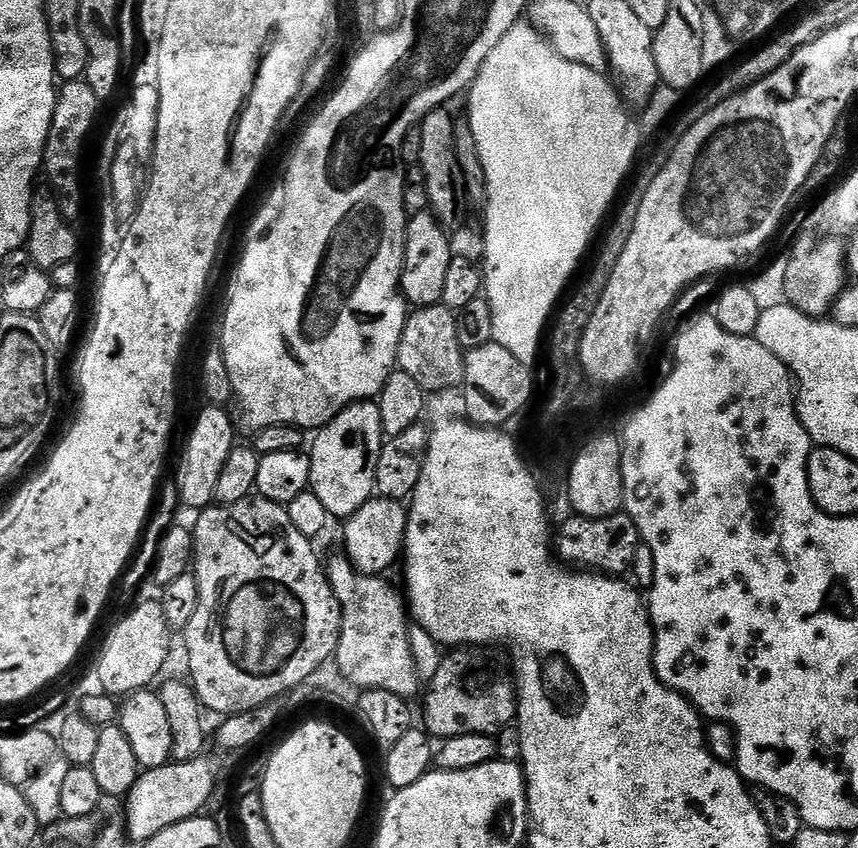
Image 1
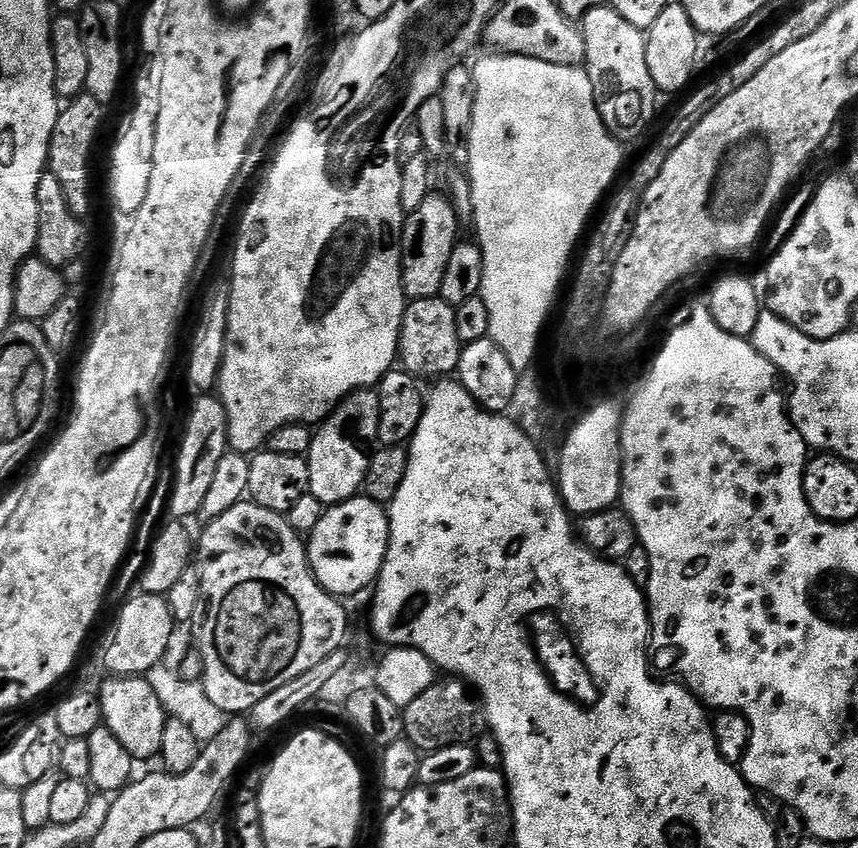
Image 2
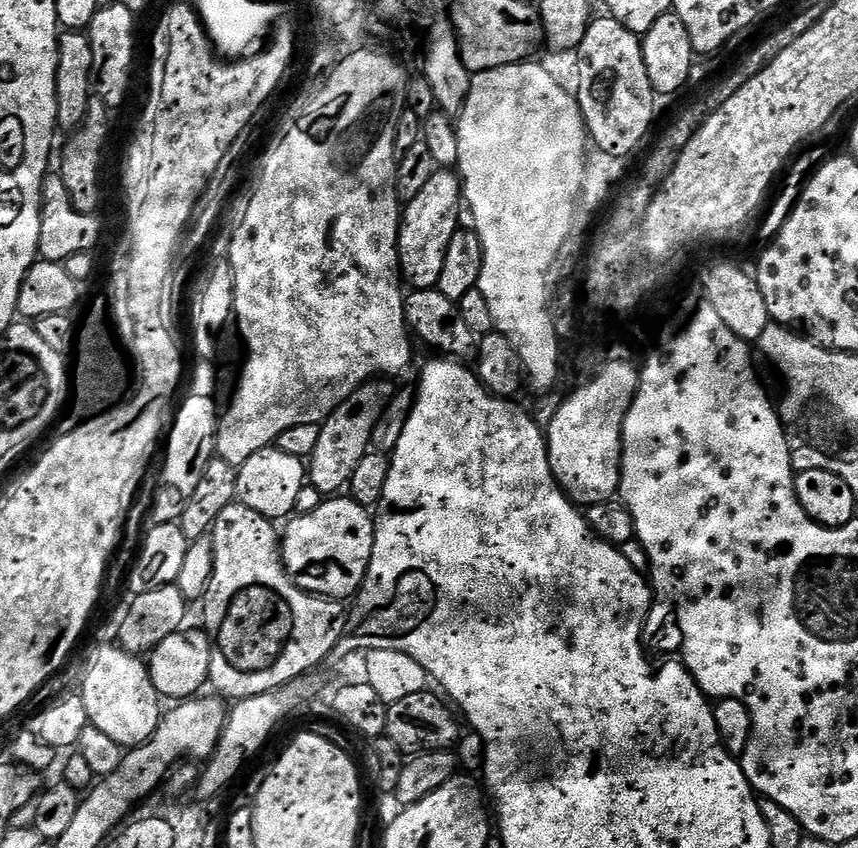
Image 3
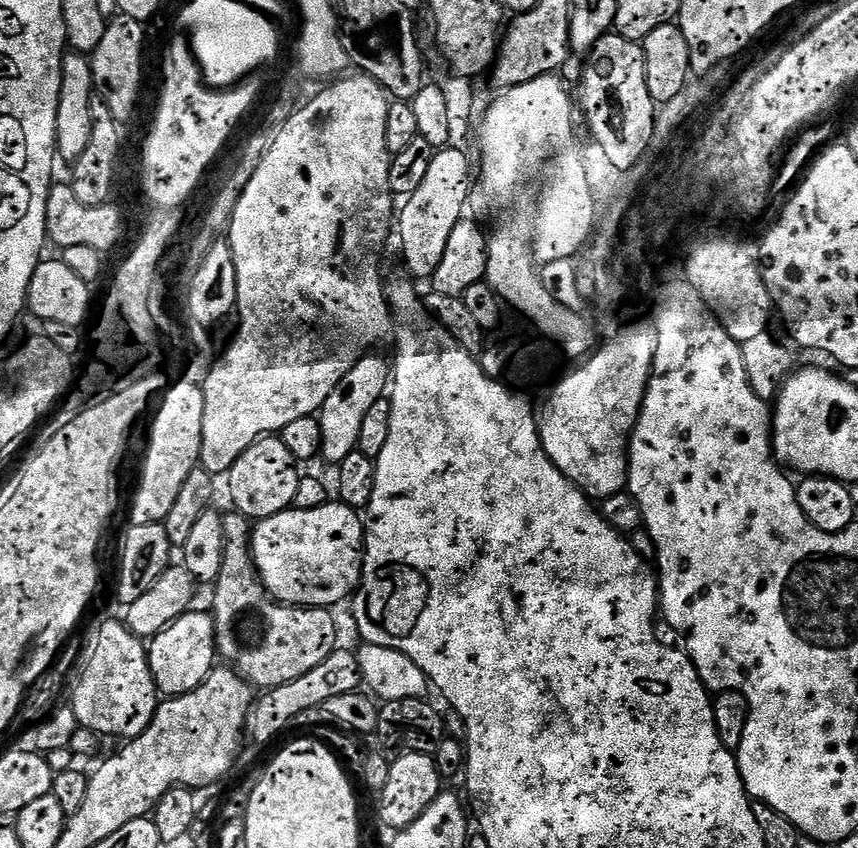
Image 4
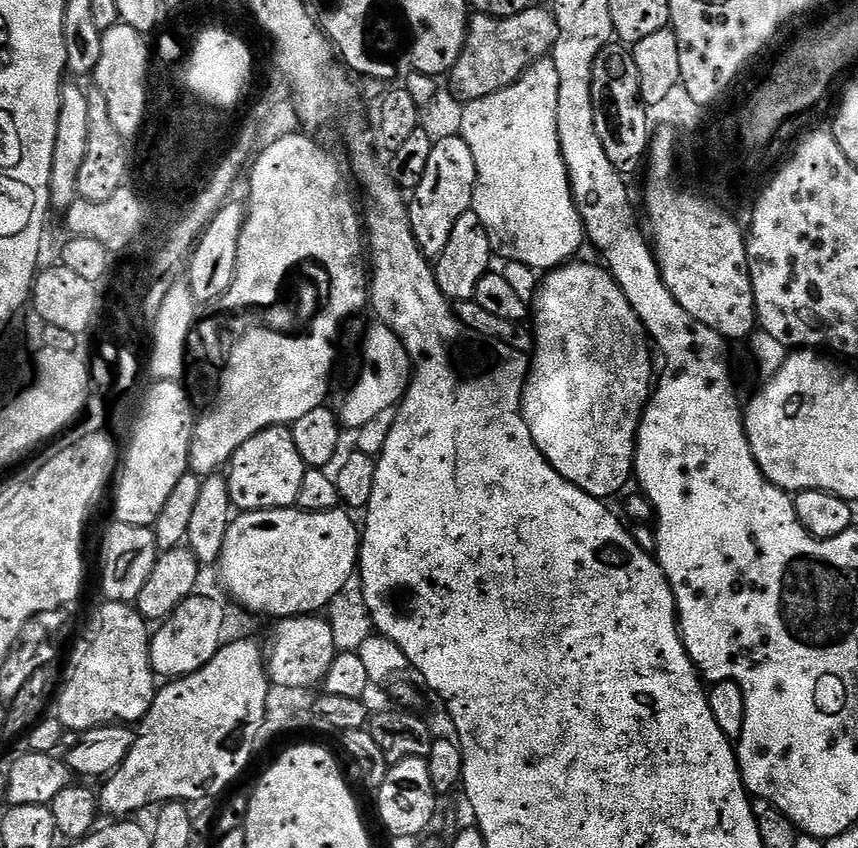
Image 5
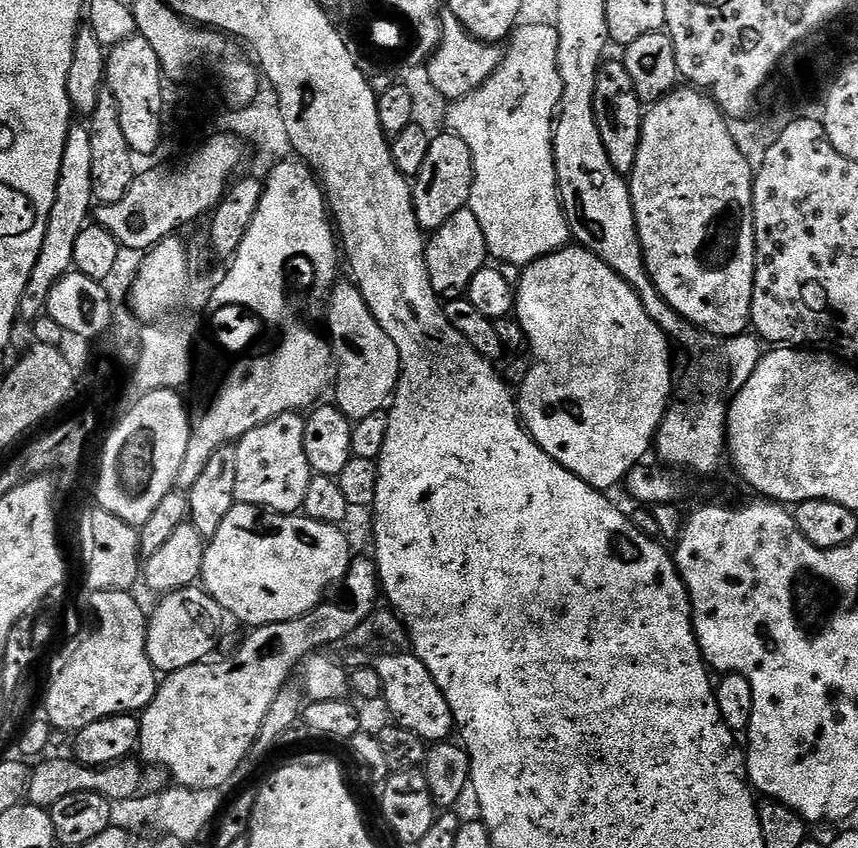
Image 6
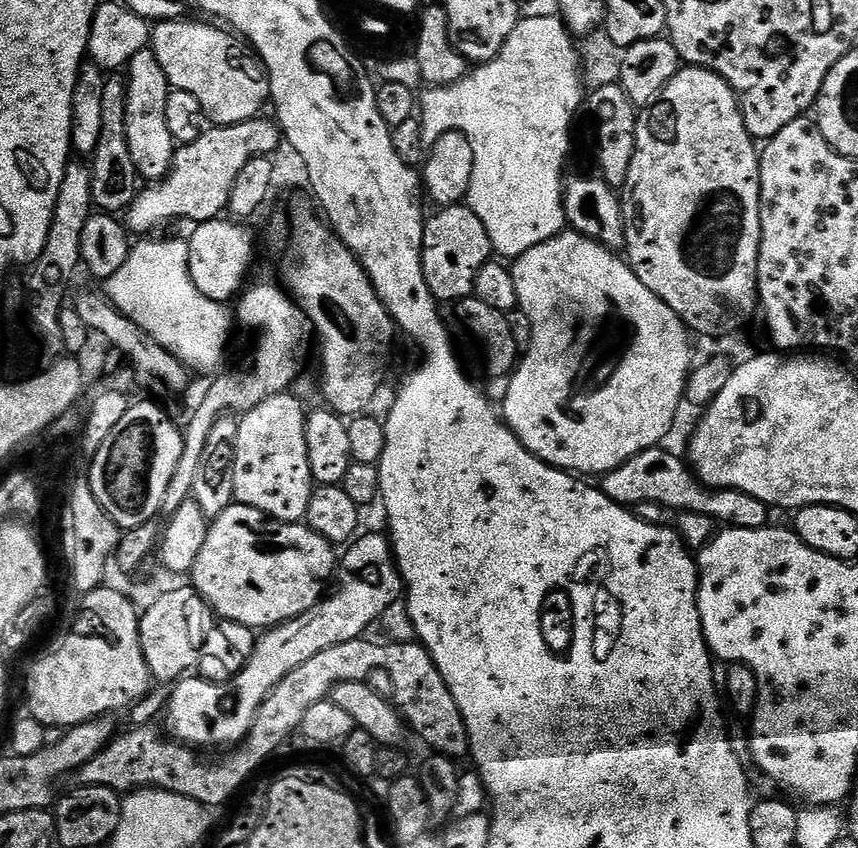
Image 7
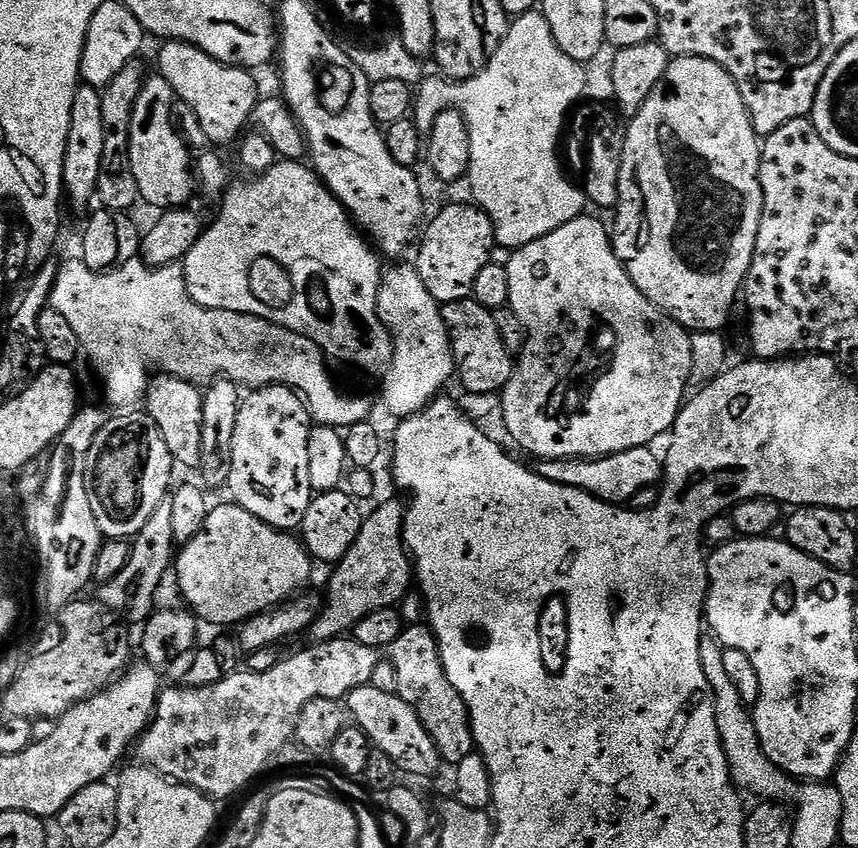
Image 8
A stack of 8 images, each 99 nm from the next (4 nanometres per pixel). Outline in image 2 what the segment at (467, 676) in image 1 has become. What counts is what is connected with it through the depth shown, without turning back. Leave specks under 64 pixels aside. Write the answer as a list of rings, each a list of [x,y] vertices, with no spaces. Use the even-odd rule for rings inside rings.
[[[440,678],[430,686],[430,690],[418,694],[410,706],[403,708],[402,736],[411,747],[413,744],[414,747],[421,748],[421,753],[427,754],[439,748],[471,741],[478,732],[476,723],[481,723],[481,720],[481,705],[469,685],[459,678]]]

